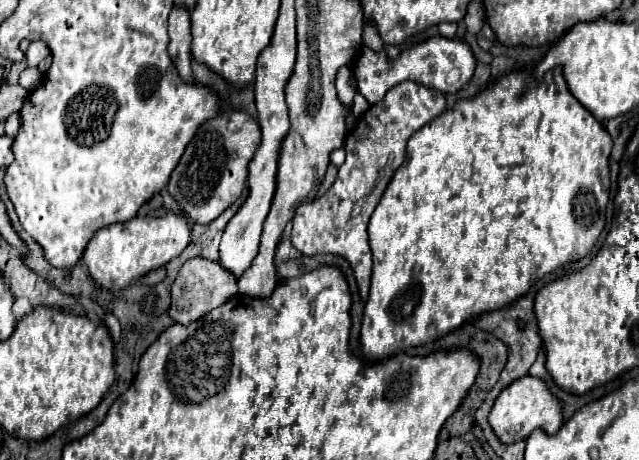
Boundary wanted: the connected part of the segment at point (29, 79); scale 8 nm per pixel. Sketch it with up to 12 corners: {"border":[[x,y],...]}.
{"border":[[28,66],[20,72],[20,84],[28,92],[40,86],[40,70]]}

